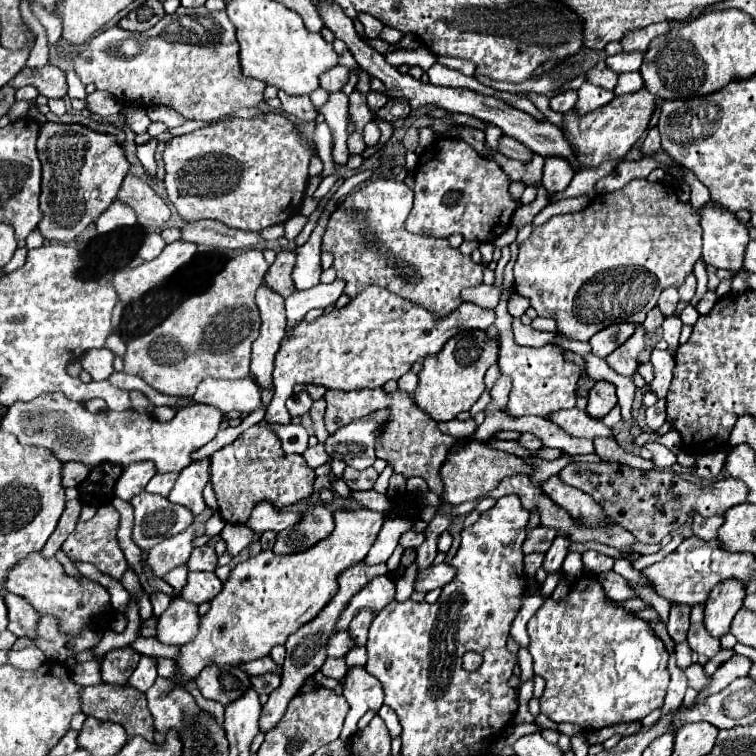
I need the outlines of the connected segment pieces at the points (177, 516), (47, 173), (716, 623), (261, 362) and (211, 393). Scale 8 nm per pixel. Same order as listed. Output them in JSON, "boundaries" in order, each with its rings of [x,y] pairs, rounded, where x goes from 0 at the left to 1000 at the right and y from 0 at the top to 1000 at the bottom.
{"boundaries":[[[[187,651],[173,667],[179,672],[173,712],[189,730],[255,693],[255,680],[218,656]]],[[[60,161],[52,172],[49,204],[57,217],[57,288],[52,304],[62,317],[94,320],[152,265],[155,251],[171,228],[165,198],[155,188],[152,177],[126,175],[110,164]]],[[[962,767],[946,775],[933,796],[933,831],[948,847],[964,836],[967,820],[975,807],[983,802],[985,775],[975,767]]],[[[351,373],[340,384],[340,405],[345,413],[345,439],[335,452],[332,468],[332,495],[345,513],[356,513],[361,508],[361,476],[369,463],[369,455],[377,444],[377,402],[374,392],[364,389]]],[[[274,500],[263,508],[255,529],[266,532],[266,534],[284,537],[298,548],[306,542],[332,548],[348,537],[345,516],[329,500],[319,500],[319,503]]]]}

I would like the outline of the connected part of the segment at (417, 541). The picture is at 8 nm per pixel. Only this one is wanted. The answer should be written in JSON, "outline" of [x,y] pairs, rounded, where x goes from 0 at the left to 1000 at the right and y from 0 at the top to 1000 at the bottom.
{"outline":[[[541,701],[541,704],[536,704],[536,706],[530,709],[528,720],[536,722],[536,725],[549,725],[549,728],[552,728],[552,725],[560,720],[560,706],[549,706],[546,701]]]}

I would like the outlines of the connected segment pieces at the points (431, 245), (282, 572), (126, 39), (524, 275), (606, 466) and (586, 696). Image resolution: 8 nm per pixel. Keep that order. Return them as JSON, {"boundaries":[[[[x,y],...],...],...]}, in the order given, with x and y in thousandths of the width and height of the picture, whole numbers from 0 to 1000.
{"boundaries":[[[[491,238],[480,243],[475,251],[456,259],[456,265],[446,272],[446,278],[435,288],[435,299],[427,312],[427,333],[440,336],[440,354],[446,360],[446,368],[456,373],[456,389],[467,397],[478,384],[485,378],[504,378],[517,384],[520,389],[546,399],[549,405],[562,407],[570,413],[578,423],[589,421],[602,410],[610,397],[610,384],[626,381],[639,376],[639,352],[628,349],[623,339],[610,336],[602,328],[594,328],[591,317],[567,315],[567,312],[549,312],[536,304],[536,291],[541,286],[541,272],[546,272],[546,251],[536,241],[520,241],[520,238]]],[[[528,653],[515,677],[493,677],[488,672],[446,672],[440,677],[443,701],[427,712],[427,717],[382,735],[366,735],[361,728],[348,728],[340,735],[316,743],[306,754],[295,780],[279,794],[279,807],[266,817],[261,844],[239,857],[234,870],[239,897],[258,899],[258,894],[276,878],[316,878],[340,873],[353,868],[364,852],[374,852],[382,839],[411,823],[411,817],[417,817],[433,796],[438,796],[443,780],[448,780],[448,759],[485,735],[507,698],[509,685],[520,680],[549,685],[554,680],[549,653]]],[[[237,8],[194,42],[171,42],[157,34],[142,37],[131,48],[120,50],[118,61],[97,79],[97,85],[110,111],[126,111],[128,119],[149,124],[163,138],[184,135],[192,143],[226,140],[247,159],[287,159],[316,143],[332,143],[348,135],[351,111],[340,103],[324,103],[319,95],[311,34],[298,13],[276,16],[271,8],[258,13]]],[[[848,235],[835,238],[821,251],[787,259],[766,280],[731,286],[708,302],[687,328],[679,354],[681,384],[702,397],[713,418],[734,421],[739,444],[779,452],[784,442],[811,426],[851,426],[856,413],[869,405],[872,389],[882,378],[898,381],[909,362],[917,362],[922,344],[927,344],[925,275],[901,267],[893,246]]],[[[816,611],[753,614],[739,624],[739,632],[747,640],[784,656],[784,661],[792,664],[792,669],[798,669],[798,675],[803,677],[803,685],[821,693],[851,720],[872,720],[877,709],[906,693],[909,683],[917,675],[935,685],[959,680],[964,672],[988,664],[988,643],[983,643],[983,638],[978,638],[975,632],[956,632],[935,646],[925,646],[901,630],[888,627],[888,622],[866,619],[851,624],[832,616],[819,619]]],[[[769,759],[745,794],[731,794],[729,788],[721,791],[718,802],[702,815],[697,836],[708,892],[724,902],[721,915],[713,923],[716,942],[731,955],[753,955],[769,960],[774,968],[790,968],[808,958],[851,952],[858,942],[877,934],[885,907],[885,865],[874,844],[864,836],[856,820],[808,794],[787,759]]]]}

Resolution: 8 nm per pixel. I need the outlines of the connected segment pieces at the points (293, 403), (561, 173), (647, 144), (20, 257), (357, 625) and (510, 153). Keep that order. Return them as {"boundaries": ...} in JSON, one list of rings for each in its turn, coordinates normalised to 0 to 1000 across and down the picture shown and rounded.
{"boundaries":[[[[406,516],[390,519],[380,526],[380,542],[385,550],[401,550],[411,542],[411,537],[414,537],[414,526],[406,521]]],[[[721,209],[718,246],[726,257],[745,254],[753,246],[758,230],[761,230],[761,225],[755,225],[755,220],[750,220],[750,214],[745,214],[745,209]]],[[[864,167],[864,169],[858,172],[858,177],[856,177],[853,188],[851,188],[851,196],[848,196],[848,201],[851,201],[853,206],[858,206],[858,204],[869,201],[872,196],[874,196],[874,183],[872,183],[872,172],[869,172],[869,167]]],[[[34,327],[22,328],[15,344],[5,352],[5,360],[13,361],[24,354],[28,354],[34,347],[36,333],[37,329]]],[[[478,807],[467,817],[467,823],[462,828],[462,841],[464,841],[464,847],[472,854],[483,854],[483,849],[485,849],[485,833],[488,833],[491,823],[493,823],[493,810],[491,807]]],[[[668,177],[660,183],[660,201],[668,204],[671,209],[679,209],[679,212],[687,212],[687,214],[702,212],[702,198],[697,198],[697,193],[684,188],[681,183],[671,183]]]]}

